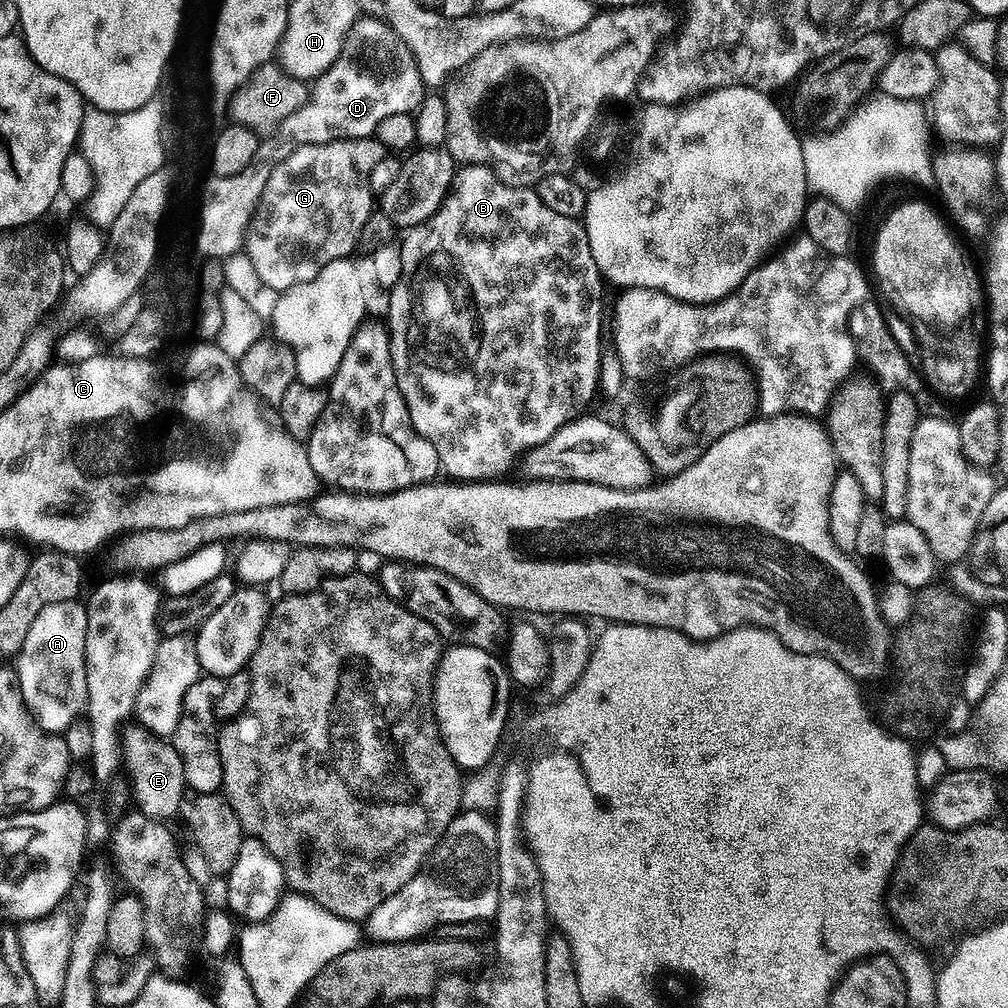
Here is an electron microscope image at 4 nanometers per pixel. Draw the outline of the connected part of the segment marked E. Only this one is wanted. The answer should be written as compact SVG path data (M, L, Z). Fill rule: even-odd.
M132 722L120 733L120 759L131 784L135 807L155 820L171 821L171 816L185 803L184 771L178 750L165 737L156 736L139 722Z

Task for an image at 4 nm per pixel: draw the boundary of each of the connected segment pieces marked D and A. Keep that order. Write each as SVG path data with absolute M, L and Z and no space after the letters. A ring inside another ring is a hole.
M375 15L357 19L356 25L344 45L343 53L326 70L314 84L310 101L302 110L298 110L288 119L286 131L292 135L292 144L329 144L335 140L363 140L375 133L382 118L390 118L390 114L403 112L415 113L426 95L426 85L422 74L414 66L412 51L402 42L395 30Z
M79 599L75 600L58 600L53 604L46 604L38 618L34 618L34 622L30 622L30 630L26 630L26 638L20 643L20 650L14 660L14 671L16 674L16 683L20 686L20 693L24 699L24 704L32 713L32 718L43 732L55 732L62 734L76 719L81 715L82 709L85 707L85 699L87 697L87 674L84 665L84 639L87 634L87 610L85 605Z

